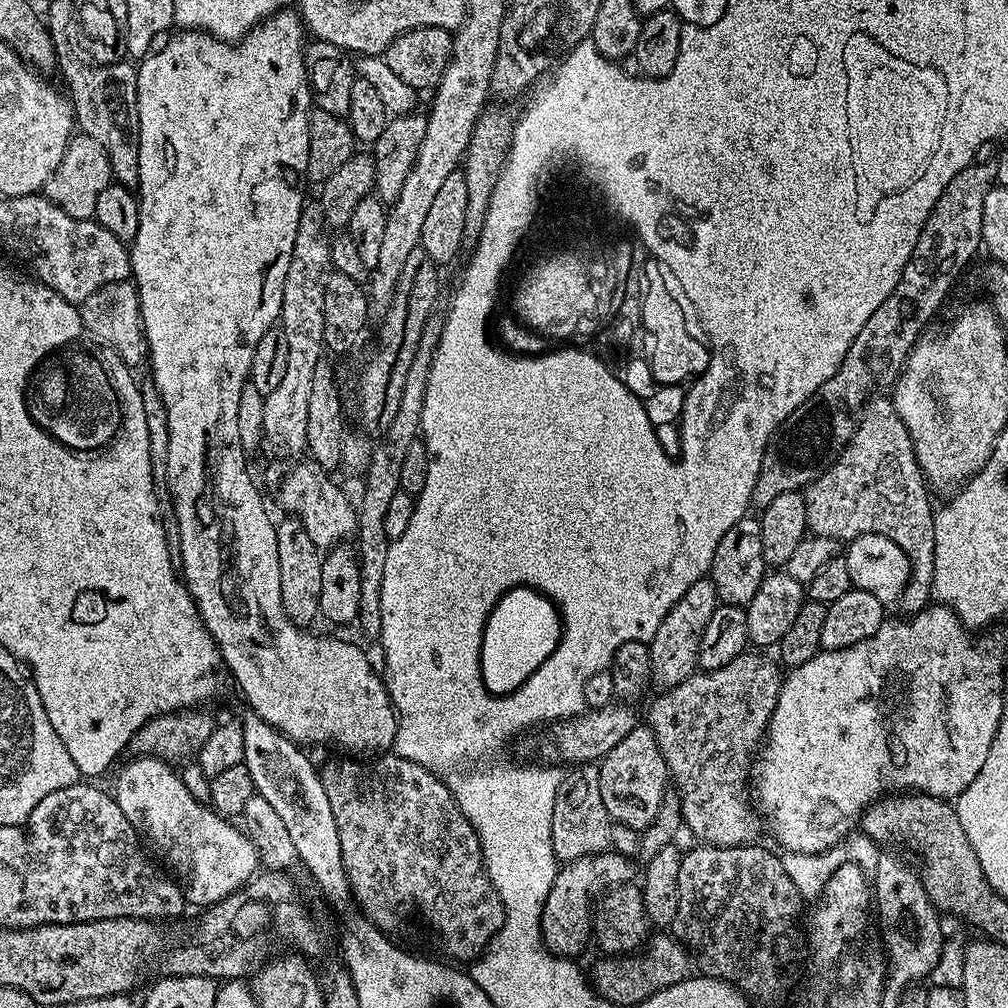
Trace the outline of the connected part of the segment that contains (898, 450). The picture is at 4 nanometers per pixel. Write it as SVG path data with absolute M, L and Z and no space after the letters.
M876 394L871 397L871 399L868 400L866 404L864 404L862 411L859 413L858 416L858 423L855 425L855 432L853 433L852 437L850 437L848 445L845 446L844 449L841 450L841 452L838 453L835 460L832 461L832 465L830 467L825 468L824 473L822 473L819 478L816 479L812 484L808 485L807 488L803 489L804 494L804 501L806 502L806 522L808 523L808 532L815 534L817 536L837 536L840 538L851 538L854 536L861 536L862 534L882 534L886 538L890 538L890 542L898 542L898 546L902 549L903 552L905 552L908 555L908 561L910 562L910 566L912 569L910 570L910 578L908 579L907 586L904 587L904 592L902 595L900 595L899 601L898 601L898 608L901 608L901 613L904 614L915 614L917 612L922 611L923 608L929 607L930 601L933 599L932 594L932 583L934 582L934 504L931 504L930 501L928 501L928 492L930 493L929 485L926 483L924 478L924 471L920 468L920 463L916 460L916 451L914 450L914 446L912 445L912 439L910 438L910 434L906 430L906 426L902 422L902 418L897 414L896 407L892 405L891 399L887 395L882 396L884 394Z

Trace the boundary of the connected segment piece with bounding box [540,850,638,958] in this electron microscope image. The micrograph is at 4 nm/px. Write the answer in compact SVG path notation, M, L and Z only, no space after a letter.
M605 850L594 856L583 856L581 860L565 863L557 871L554 886L550 886L550 894L546 894L540 923L540 935L555 955L561 958L579 957L578 954L587 946L588 939L593 939L594 936L592 917L598 897L605 890L635 881L638 868L632 863L633 861L622 853Z

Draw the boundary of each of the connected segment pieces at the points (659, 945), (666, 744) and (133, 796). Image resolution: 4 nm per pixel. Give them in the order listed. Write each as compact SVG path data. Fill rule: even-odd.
M656 935L647 941L646 947L639 954L628 954L623 958L608 958L612 960L597 962L592 976L590 972L590 984L597 997L610 1000L616 1006L620 1004L639 1006L646 998L688 979L694 968L694 960L687 947L671 935Z
M746 650L724 668L713 672L697 671L695 676L686 678L686 682L661 691L661 696L648 708L646 724L656 736L671 783L677 788L675 791L680 797L683 827L689 828L700 839L697 841L712 844L716 848L741 848L743 844L754 844L761 839L760 828L748 805L744 787L747 784L749 787L750 769L757 755L756 747L759 744L761 747L765 739L782 683L781 665L775 659L767 660L764 656L767 655Z
M138 756L129 761L116 776L114 795L118 806L122 806L122 814L126 814L130 826L134 826L141 837L148 839L149 836L153 846L162 855L168 856L167 867L176 871L176 876L184 887L184 896L190 903L200 904L199 906L217 904L222 898L239 892L257 875L258 857L248 833L237 825L236 829L231 819L219 816L204 802L194 799L183 785L181 773L173 765L167 760L158 760L155 756Z

